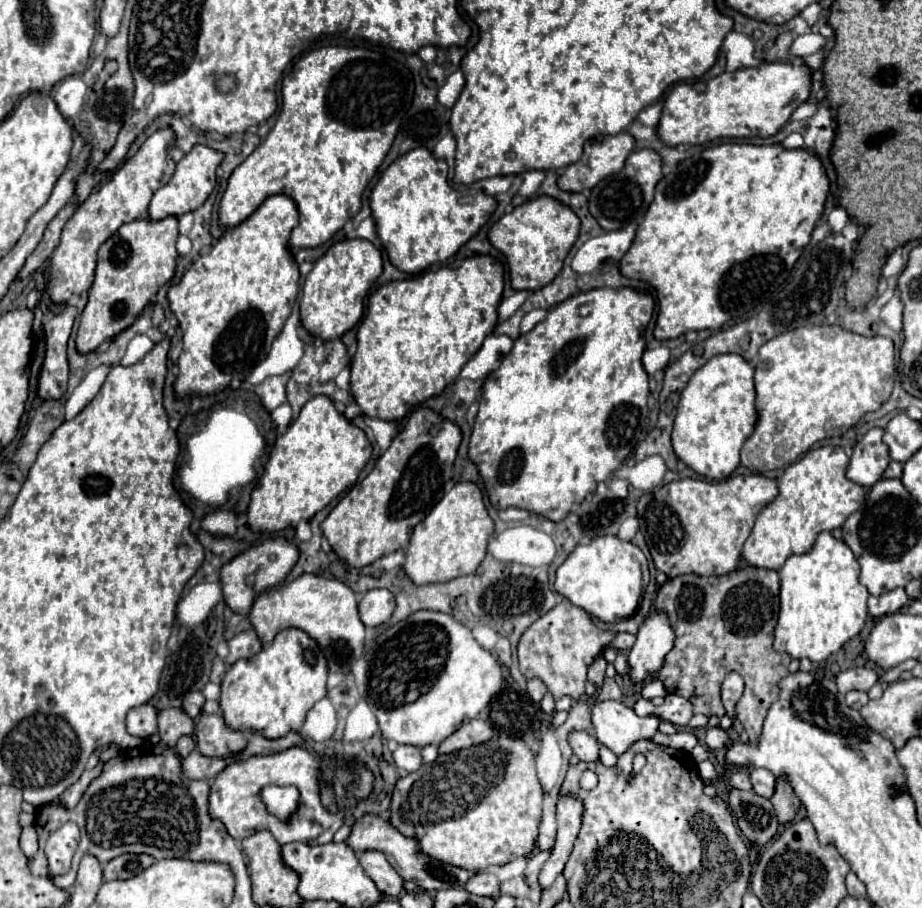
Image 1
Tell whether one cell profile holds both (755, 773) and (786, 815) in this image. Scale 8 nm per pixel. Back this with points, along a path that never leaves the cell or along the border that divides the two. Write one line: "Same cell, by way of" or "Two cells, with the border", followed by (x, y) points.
Two cells, with the border (770, 799), (774, 795), (776, 777)

